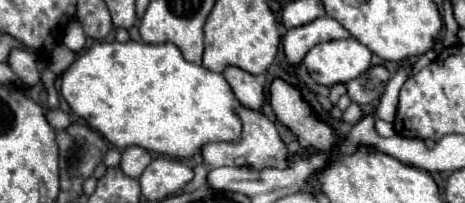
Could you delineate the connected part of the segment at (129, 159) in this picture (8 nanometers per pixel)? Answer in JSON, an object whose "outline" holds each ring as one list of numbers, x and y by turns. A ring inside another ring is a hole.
{"outline":[[127,147,123,151,121,169,129,177,139,177,149,163,151,163,151,153,145,151,145,149,141,149,141,147]]}

